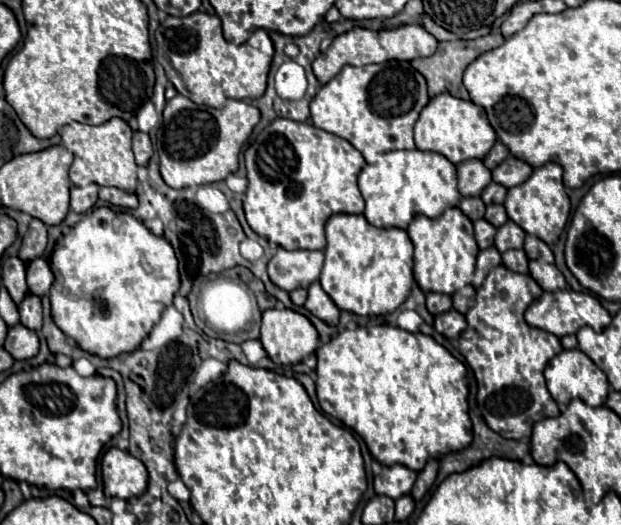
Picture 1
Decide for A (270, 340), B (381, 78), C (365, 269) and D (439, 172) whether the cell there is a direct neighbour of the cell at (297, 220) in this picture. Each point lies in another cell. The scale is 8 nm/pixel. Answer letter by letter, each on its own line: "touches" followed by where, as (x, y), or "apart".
A: apart
B: touches (340, 137)
C: touches (332, 215)
D: touches (359, 188)

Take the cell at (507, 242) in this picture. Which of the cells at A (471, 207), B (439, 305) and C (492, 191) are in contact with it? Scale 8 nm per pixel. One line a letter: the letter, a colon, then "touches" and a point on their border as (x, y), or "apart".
A: apart
B: apart
C: apart

